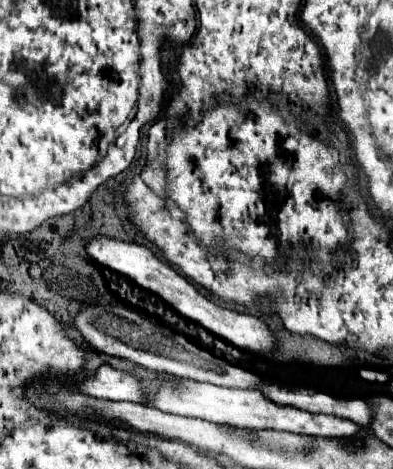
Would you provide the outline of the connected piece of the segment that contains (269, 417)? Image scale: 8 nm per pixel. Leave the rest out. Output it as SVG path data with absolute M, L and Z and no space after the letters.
M181 380L179 388L163 388L159 396L155 396L155 406L163 408L163 412L179 412L181 416L195 416L203 420L211 420L217 424L231 424L239 428L283 428L295 434L311 434L311 436L351 436L359 432L357 424L349 420L329 416L329 414L311 414L295 408L279 408L271 404L265 396L253 390L235 390L221 388L205 382Z

